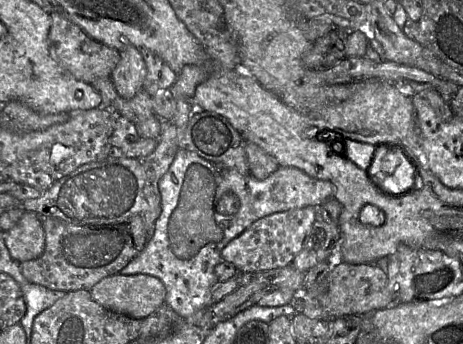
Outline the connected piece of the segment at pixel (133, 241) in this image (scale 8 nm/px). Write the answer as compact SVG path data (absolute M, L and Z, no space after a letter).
M142 215L102 224L69 224L53 217L41 217L45 234L44 251L38 258L21 263L23 276L31 283L51 290L88 290L101 279L119 273L137 257L148 242Z

